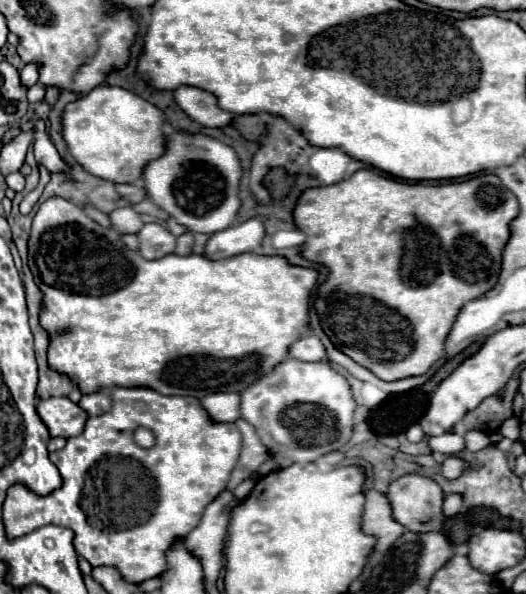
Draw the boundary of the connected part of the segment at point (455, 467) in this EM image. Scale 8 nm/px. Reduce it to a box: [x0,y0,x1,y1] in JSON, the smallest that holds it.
[441,456,465,478]

